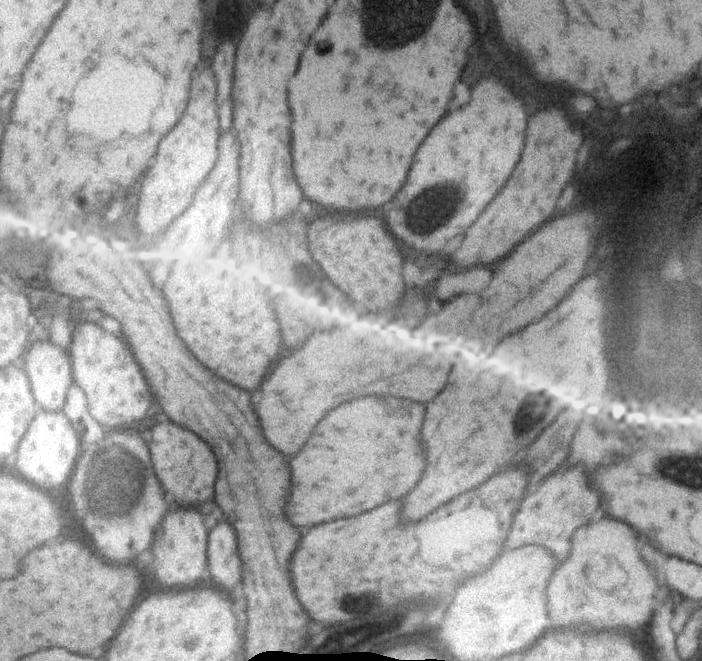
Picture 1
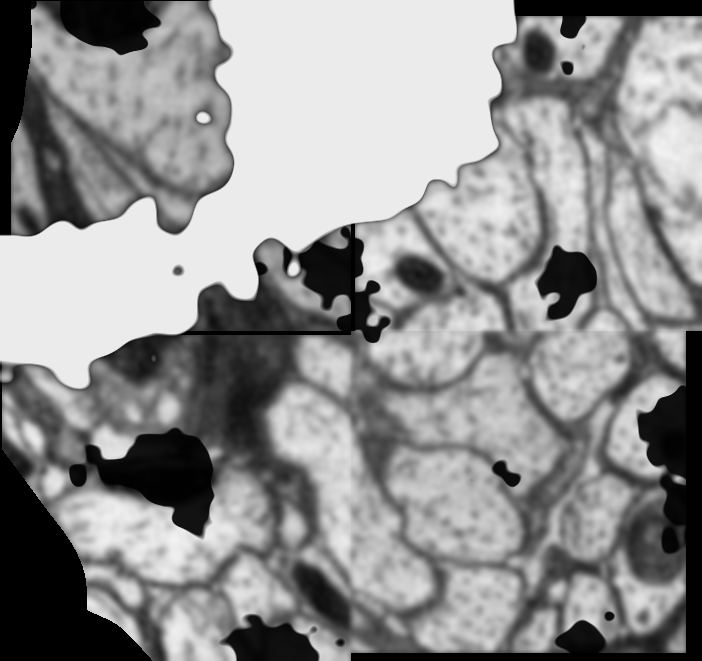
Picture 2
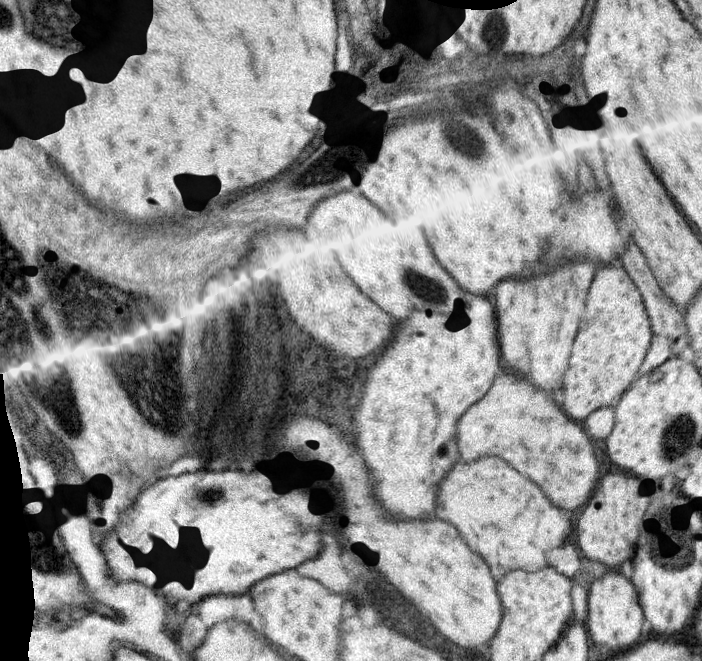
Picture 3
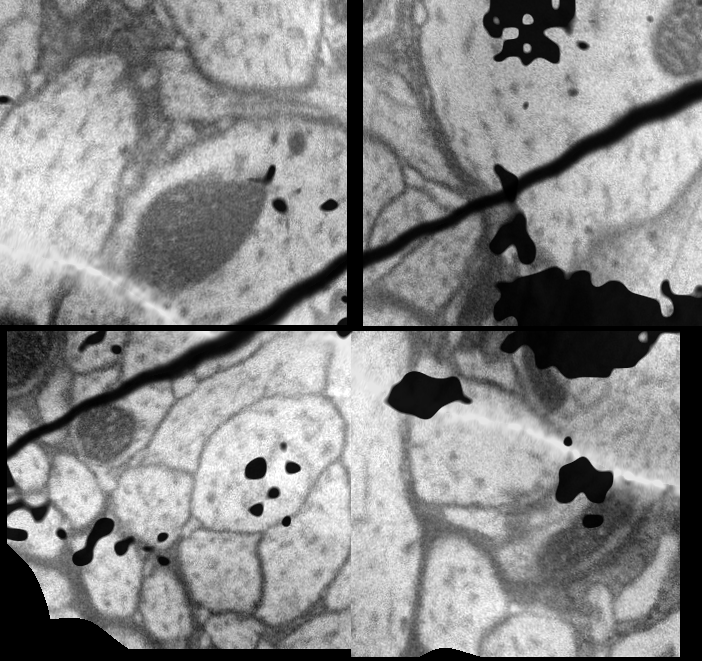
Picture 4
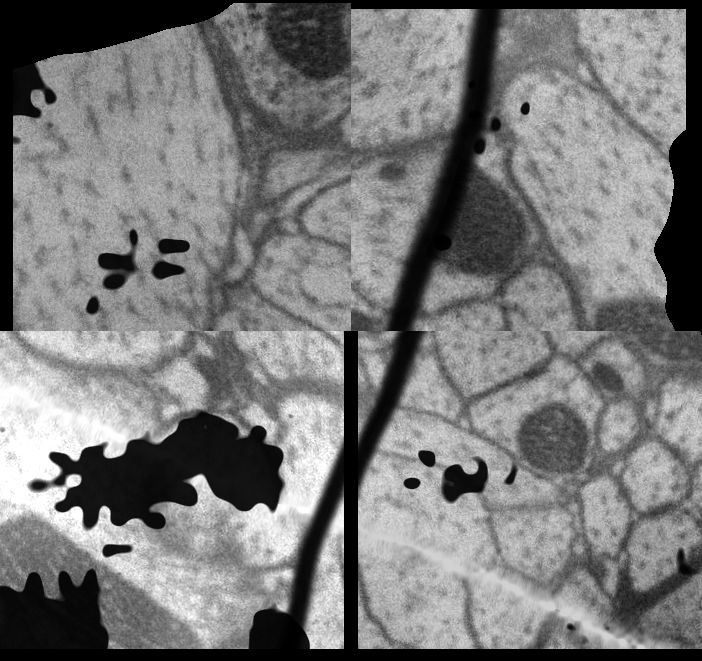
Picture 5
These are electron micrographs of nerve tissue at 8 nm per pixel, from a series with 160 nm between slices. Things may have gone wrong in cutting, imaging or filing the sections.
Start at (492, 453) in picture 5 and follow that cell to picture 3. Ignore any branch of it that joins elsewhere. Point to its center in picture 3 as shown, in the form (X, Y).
(519, 422)

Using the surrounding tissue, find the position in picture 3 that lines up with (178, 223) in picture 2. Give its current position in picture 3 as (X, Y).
(159, 221)

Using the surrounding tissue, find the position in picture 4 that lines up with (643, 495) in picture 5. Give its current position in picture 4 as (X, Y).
(31, 492)

